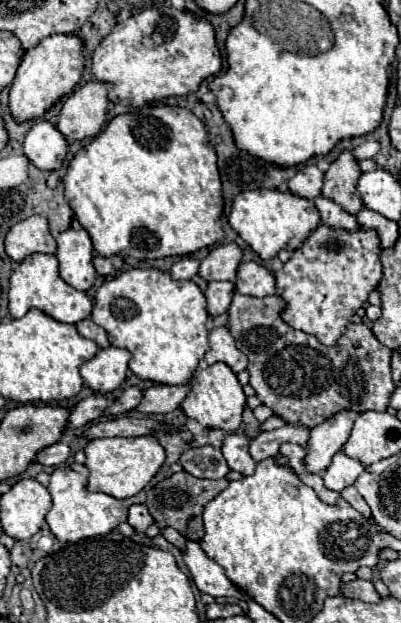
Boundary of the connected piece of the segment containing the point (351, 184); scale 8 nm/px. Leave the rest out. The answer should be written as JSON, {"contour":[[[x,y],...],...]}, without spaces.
{"contour":[[[344,151],[326,171],[324,175],[324,187],[322,187],[322,197],[332,199],[338,203],[346,213],[356,215],[362,209],[362,199],[356,193],[360,177],[360,167],[358,161],[354,159],[352,151]]]}

